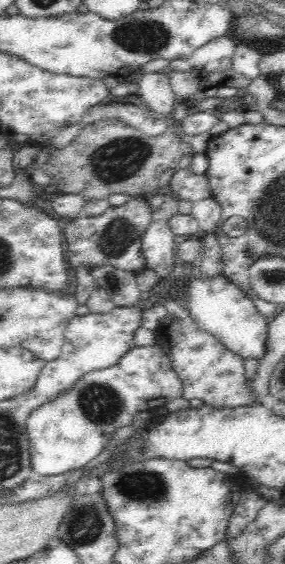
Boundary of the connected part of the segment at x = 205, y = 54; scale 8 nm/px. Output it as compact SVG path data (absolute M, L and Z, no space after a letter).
M225 36L211 40L187 58L171 61L165 68L165 72L167 75L179 70L197 71L203 75L211 72L227 74L231 70L235 47Z

